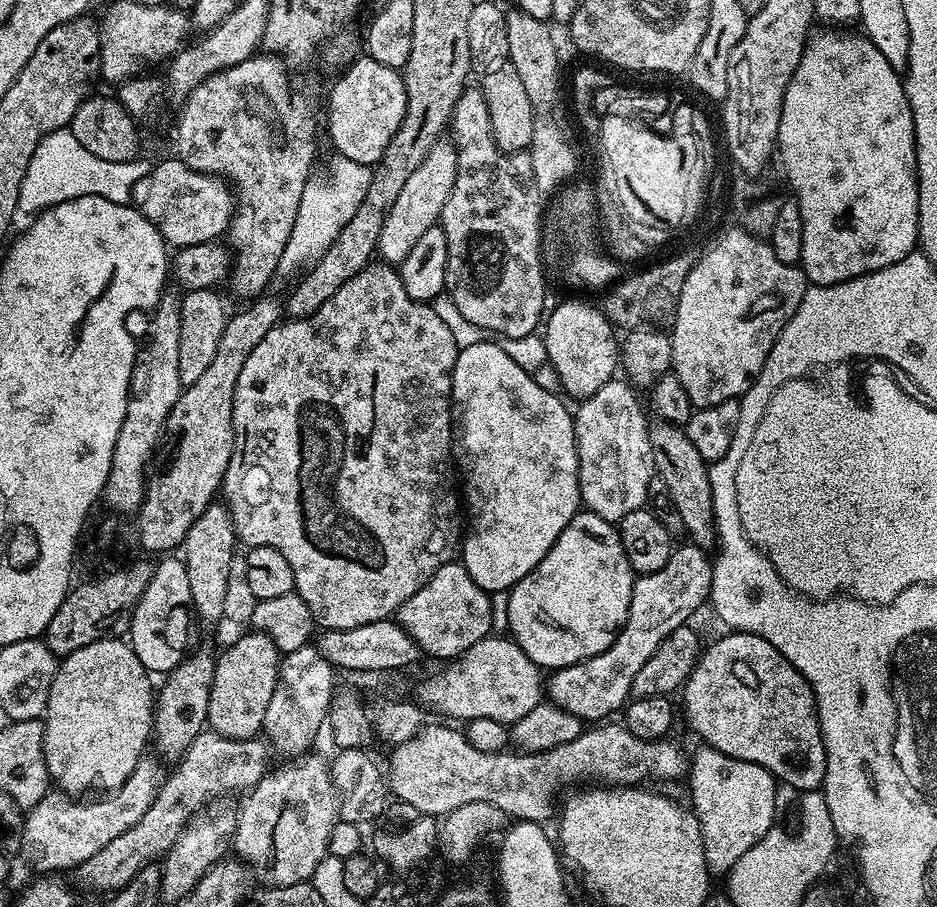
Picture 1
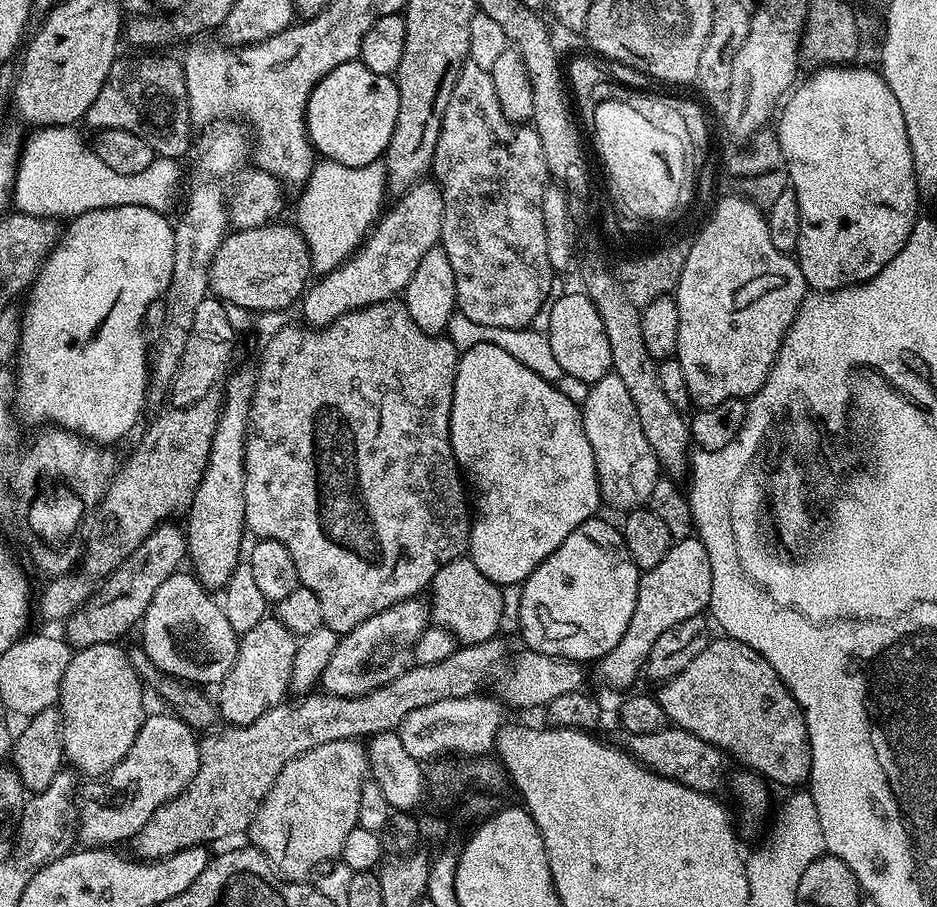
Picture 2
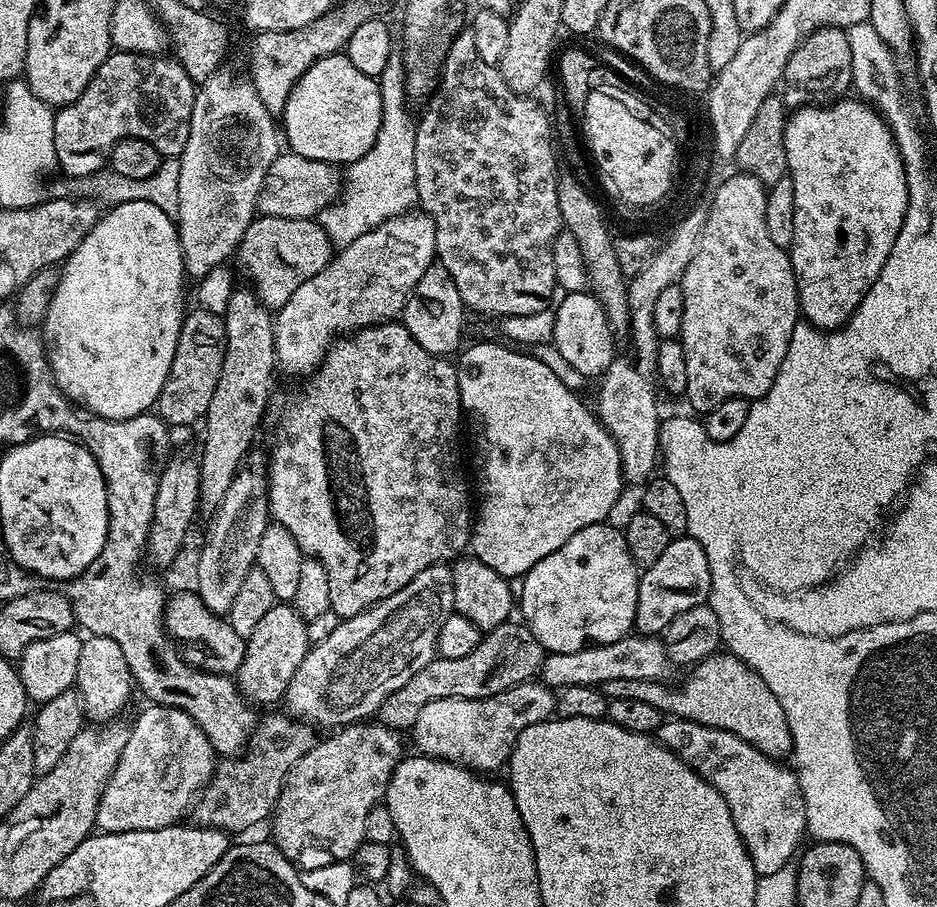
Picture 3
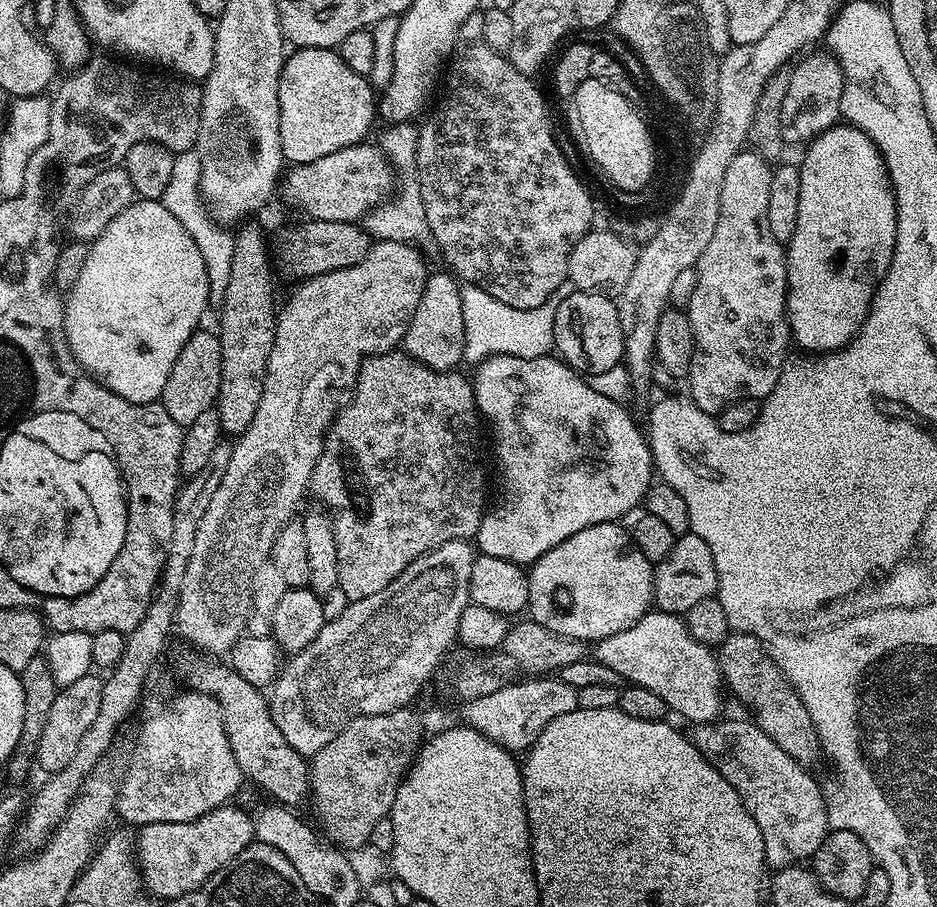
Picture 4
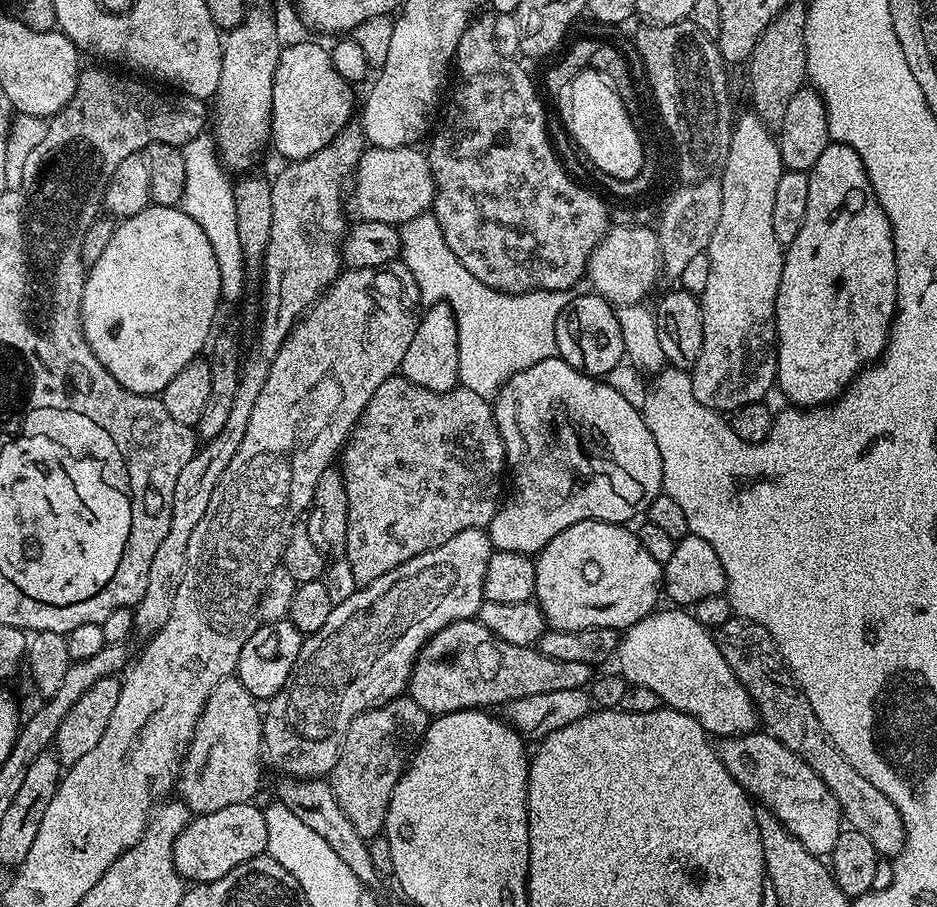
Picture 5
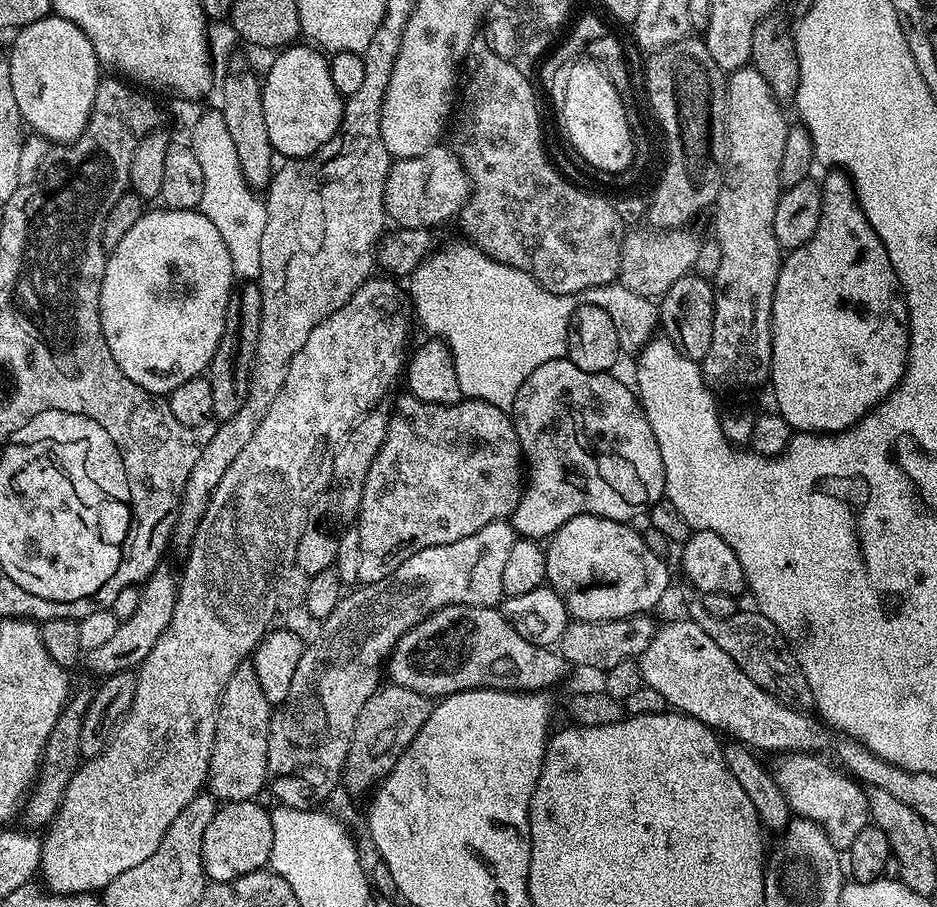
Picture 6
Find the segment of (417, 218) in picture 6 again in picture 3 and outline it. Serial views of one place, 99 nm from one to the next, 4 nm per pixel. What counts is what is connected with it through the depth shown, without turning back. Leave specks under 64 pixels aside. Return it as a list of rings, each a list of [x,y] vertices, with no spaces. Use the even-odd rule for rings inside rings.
[[[291,150],[281,151],[274,166],[266,174],[266,182],[262,182],[259,215],[274,218],[302,218],[311,220],[319,217],[320,211],[328,208],[340,198],[342,172],[335,164],[327,164],[321,160],[302,158]]]

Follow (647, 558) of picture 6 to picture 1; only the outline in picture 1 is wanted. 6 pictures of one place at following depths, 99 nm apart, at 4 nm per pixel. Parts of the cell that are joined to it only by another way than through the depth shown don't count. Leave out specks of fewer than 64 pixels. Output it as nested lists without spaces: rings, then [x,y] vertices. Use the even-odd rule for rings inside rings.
[[[587,510],[577,512],[573,520],[568,523],[568,528],[562,530],[562,534],[558,534],[558,542],[554,542],[554,546],[550,546],[550,550],[546,554],[546,558],[542,558],[542,562],[538,562],[538,566],[534,566],[534,570],[530,570],[530,574],[526,574],[526,578],[522,578],[507,593],[508,599],[508,628],[511,639],[515,640],[516,645],[524,651],[526,658],[530,658],[530,662],[534,662],[542,670],[555,670],[565,668],[571,664],[582,662],[586,658],[594,658],[598,654],[602,654],[602,650],[606,650],[614,642],[614,638],[622,630],[622,626],[628,617],[630,610],[630,602],[632,601],[632,582],[634,573],[630,562],[626,558],[626,550],[620,541],[620,534],[617,525],[610,520],[604,520],[598,514]]]

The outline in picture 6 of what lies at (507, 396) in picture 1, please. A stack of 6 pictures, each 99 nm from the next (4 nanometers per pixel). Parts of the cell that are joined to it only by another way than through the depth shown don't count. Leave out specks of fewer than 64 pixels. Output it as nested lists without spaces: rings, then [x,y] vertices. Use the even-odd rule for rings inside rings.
[[[567,358],[548,361],[522,382],[517,392],[516,400],[512,403],[510,415],[512,425],[516,428],[518,442],[522,453],[523,463],[526,465],[526,483],[520,493],[518,506],[512,512],[510,523],[516,531],[517,537],[527,538],[537,542],[550,538],[570,518],[579,516],[601,516],[611,520],[635,521],[635,516],[643,517],[648,509],[657,502],[665,499],[664,494],[664,467],[662,466],[662,450],[658,450],[658,438],[654,438],[654,430],[650,430],[650,422],[646,418],[644,408],[640,404],[639,395],[631,387],[627,388],[618,377],[608,372],[583,372],[574,362]]]

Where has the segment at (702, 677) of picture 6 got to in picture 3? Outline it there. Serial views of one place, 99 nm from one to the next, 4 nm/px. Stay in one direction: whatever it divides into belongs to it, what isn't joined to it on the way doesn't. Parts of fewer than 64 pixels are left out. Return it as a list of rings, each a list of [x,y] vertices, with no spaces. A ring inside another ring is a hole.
[[[629,634],[618,642],[593,644],[570,654],[553,652],[547,655],[542,669],[543,683],[553,690],[566,686],[602,686],[614,682],[614,678],[631,680],[664,680],[667,677],[670,661],[663,639],[643,634]]]

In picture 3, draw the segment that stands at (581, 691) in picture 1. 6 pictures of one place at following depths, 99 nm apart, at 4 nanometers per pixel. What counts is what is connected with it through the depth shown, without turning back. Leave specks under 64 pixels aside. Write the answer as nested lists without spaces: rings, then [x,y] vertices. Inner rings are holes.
[[[687,534],[669,539],[666,551],[660,555],[658,562],[647,565],[640,572],[635,631],[645,636],[663,633],[672,625],[674,618],[678,618],[678,614],[690,610],[690,606],[705,603],[711,589],[710,562],[701,544]]]

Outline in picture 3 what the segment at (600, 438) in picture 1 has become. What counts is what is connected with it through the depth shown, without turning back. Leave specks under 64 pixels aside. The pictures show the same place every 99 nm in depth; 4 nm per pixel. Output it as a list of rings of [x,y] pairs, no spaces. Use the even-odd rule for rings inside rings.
[[[614,358],[599,381],[600,393],[596,396],[596,404],[594,403],[596,415],[600,417],[604,429],[612,435],[618,446],[624,478],[629,485],[643,485],[657,471],[658,461],[662,456],[660,450],[662,415],[660,416],[660,408],[656,405],[657,389],[654,387],[653,377],[649,376],[638,365],[631,364],[628,360]]]

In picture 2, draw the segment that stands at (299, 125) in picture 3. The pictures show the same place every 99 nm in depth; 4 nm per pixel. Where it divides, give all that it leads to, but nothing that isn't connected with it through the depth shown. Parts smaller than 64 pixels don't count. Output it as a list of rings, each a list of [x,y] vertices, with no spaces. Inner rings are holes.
[[[359,59],[346,62],[330,70],[330,74],[326,74],[326,78],[322,78],[318,86],[314,86],[308,98],[304,122],[308,127],[308,137],[312,139],[312,147],[323,159],[342,166],[377,163],[388,148],[390,134],[394,134],[394,122],[398,122],[398,90],[395,79],[374,74],[374,70],[366,70],[366,66]]]

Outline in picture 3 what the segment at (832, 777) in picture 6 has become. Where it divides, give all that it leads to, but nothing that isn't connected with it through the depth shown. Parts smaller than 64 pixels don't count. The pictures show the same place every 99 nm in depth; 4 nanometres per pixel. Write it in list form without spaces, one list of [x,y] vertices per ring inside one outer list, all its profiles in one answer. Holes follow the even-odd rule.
[[[665,719],[658,739],[726,798],[726,806],[730,806],[734,826],[738,826],[757,877],[778,874],[778,870],[793,863],[805,843],[808,819],[800,783],[787,763],[770,759],[762,750],[750,746],[750,742],[738,738],[738,734],[730,734],[730,730],[702,726],[693,720]]]

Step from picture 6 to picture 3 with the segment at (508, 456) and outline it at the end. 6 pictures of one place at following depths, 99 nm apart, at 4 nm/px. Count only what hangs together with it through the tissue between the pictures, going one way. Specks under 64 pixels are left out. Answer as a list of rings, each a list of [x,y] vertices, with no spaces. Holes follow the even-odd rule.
[[[389,322],[359,328],[358,331],[337,339],[324,355],[319,368],[311,373],[308,382],[304,388],[304,397],[285,410],[284,417],[280,420],[280,429],[276,432],[272,465],[266,468],[268,510],[275,523],[286,526],[286,530],[294,534],[294,542],[298,542],[305,557],[322,562],[330,578],[332,612],[347,618],[362,614],[370,606],[382,602],[382,598],[390,598],[390,594],[398,594],[398,590],[402,590],[402,586],[406,586],[406,582],[410,582],[422,570],[435,564],[455,561],[469,547],[474,523],[474,496],[473,493],[472,496],[468,493],[468,480],[464,477],[464,464],[460,461],[462,409],[458,374],[456,364],[451,359],[422,350],[422,346],[414,342],[410,330],[406,330],[403,322]]]

